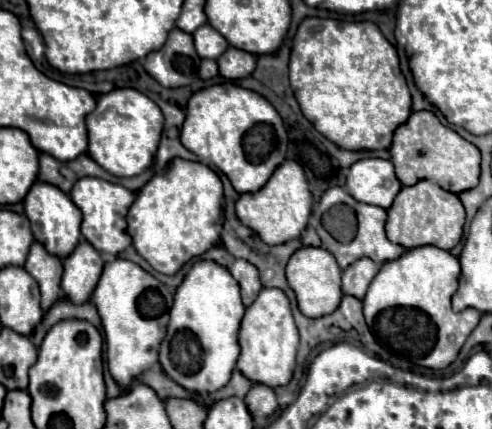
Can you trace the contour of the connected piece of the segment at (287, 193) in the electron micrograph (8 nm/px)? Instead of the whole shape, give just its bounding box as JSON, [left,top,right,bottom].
[237,160,313,246]

